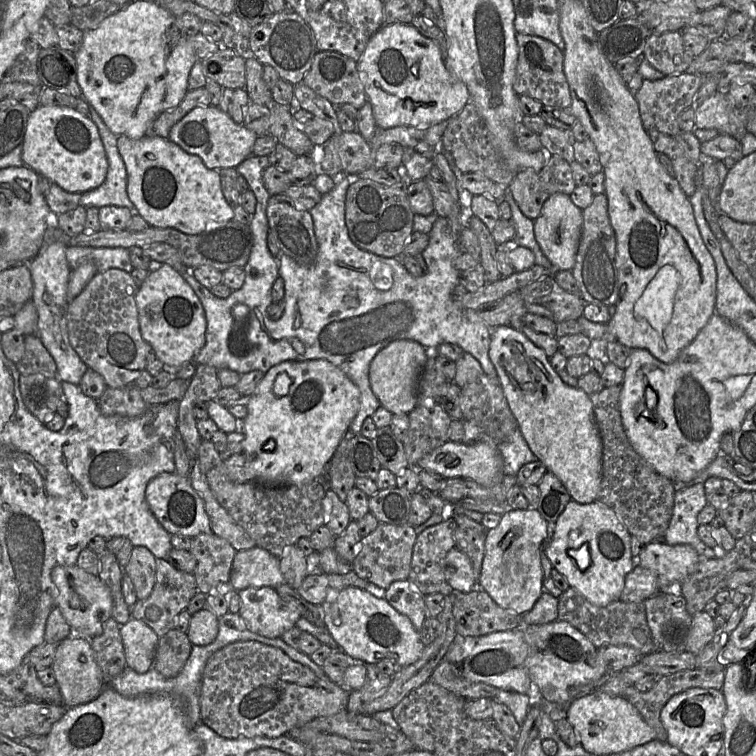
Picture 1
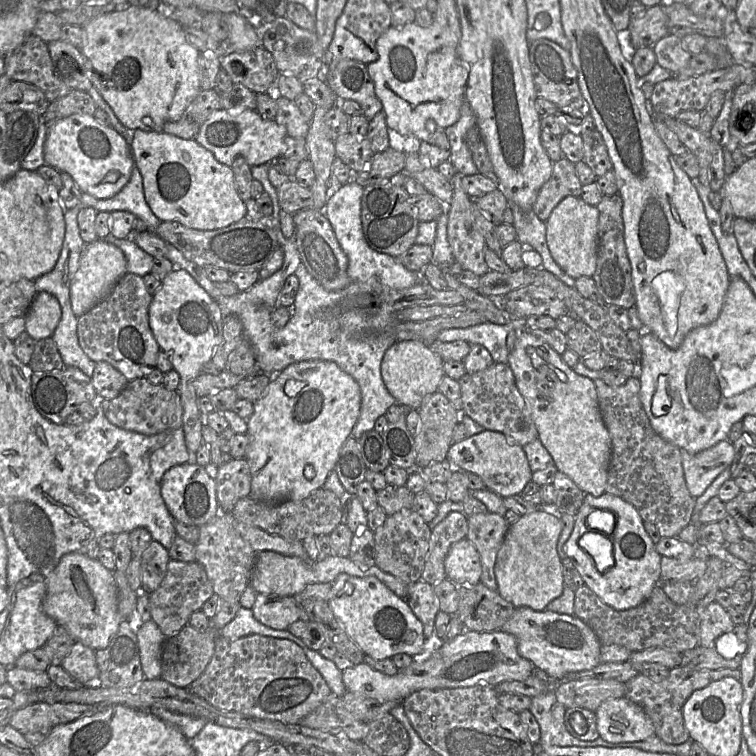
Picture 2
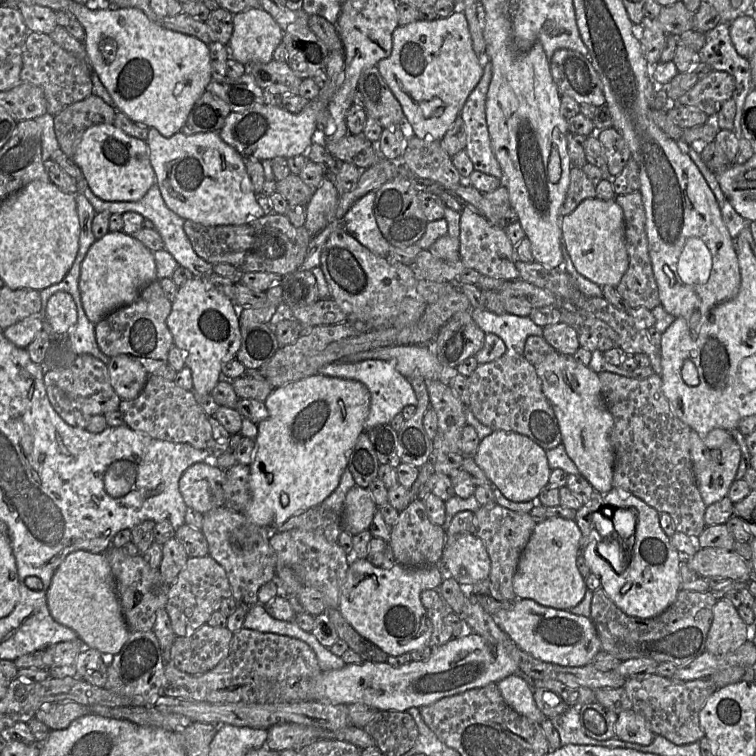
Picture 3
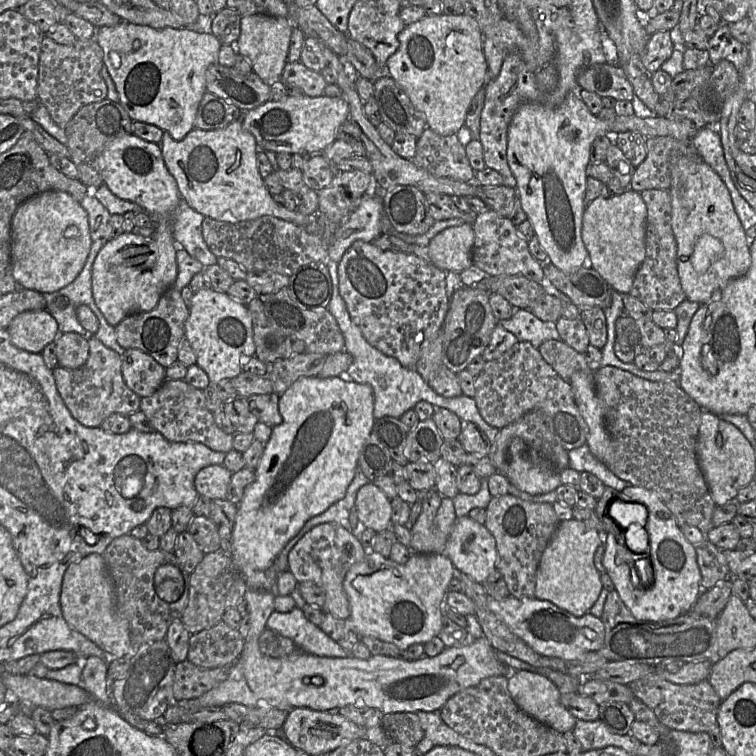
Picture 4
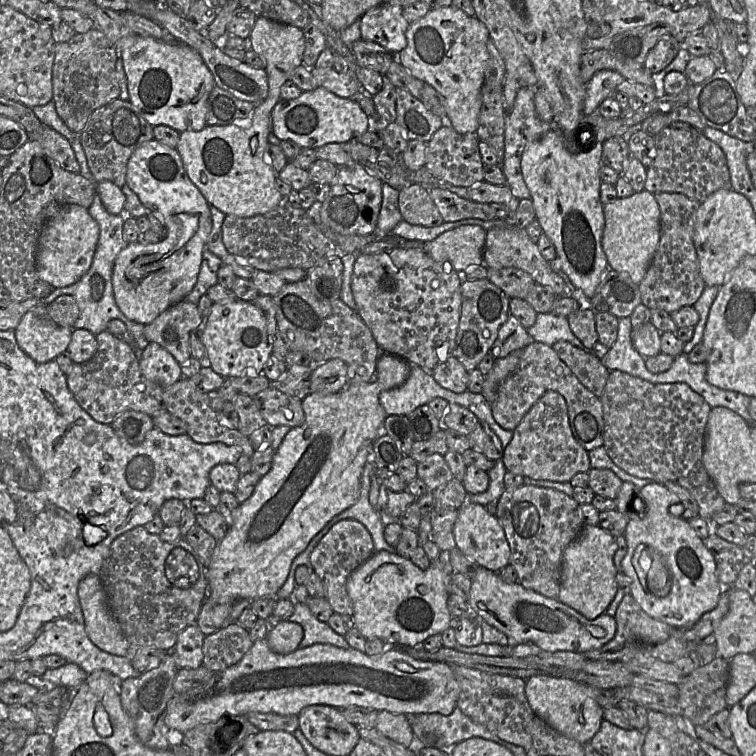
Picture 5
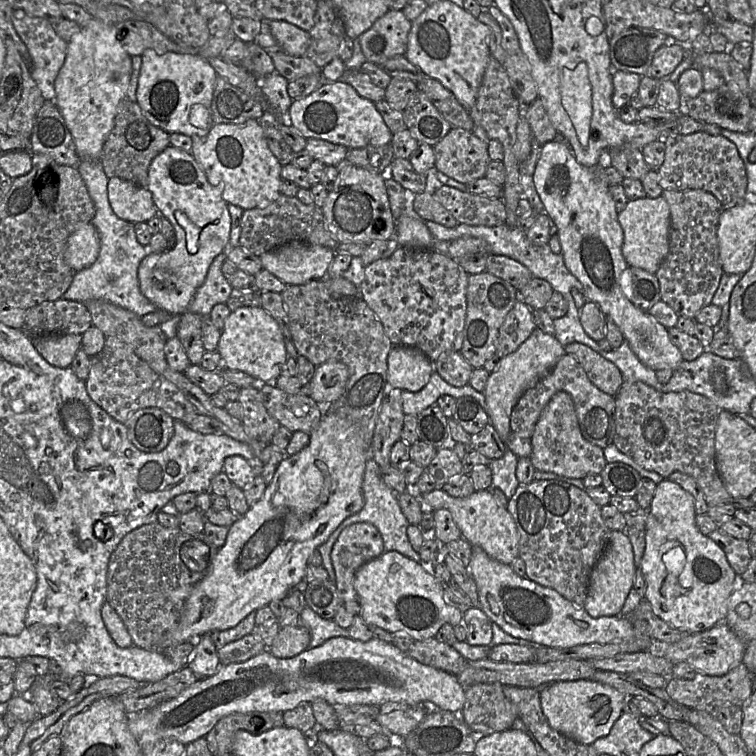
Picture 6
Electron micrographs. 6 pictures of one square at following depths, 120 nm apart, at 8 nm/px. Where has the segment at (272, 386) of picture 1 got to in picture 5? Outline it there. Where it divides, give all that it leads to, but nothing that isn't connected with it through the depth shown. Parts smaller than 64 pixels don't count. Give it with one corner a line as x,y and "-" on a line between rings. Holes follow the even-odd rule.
382,353
373,382
353,384
331,394
311,392
301,399
304,423
291,427
285,435
275,450
270,471
260,478
251,497
238,506
233,525
215,548
208,571
208,599
219,604
233,604
242,599
254,601
276,597
296,557
332,518
358,501
364,466
388,416
379,395
382,391
402,385
409,376
411,365
398,356

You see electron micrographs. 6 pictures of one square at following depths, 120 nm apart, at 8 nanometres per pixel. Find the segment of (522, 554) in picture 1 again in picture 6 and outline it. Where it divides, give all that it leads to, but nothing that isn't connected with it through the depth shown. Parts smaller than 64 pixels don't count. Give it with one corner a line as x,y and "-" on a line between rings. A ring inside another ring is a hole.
611,531
606,547
589,576
587,597
583,604
585,611
593,618
619,616
633,588
635,575
636,566
629,537
622,531

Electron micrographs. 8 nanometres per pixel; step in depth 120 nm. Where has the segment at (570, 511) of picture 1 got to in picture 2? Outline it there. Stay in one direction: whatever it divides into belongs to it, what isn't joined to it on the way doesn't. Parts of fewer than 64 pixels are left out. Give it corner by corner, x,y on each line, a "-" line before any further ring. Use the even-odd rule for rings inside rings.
604,493
603,495
601,495
601,496
599,496
599,497
586,494
586,495
585,495
585,499
584,499
584,501
583,501
583,504
581,505
581,507
580,507
580,508
578,509
578,511
576,512
576,515
575,515
575,524
574,524
573,530
572,530
572,532
571,532
571,535
569,536
568,540
566,541
566,543
564,544
562,550
563,550
563,553
564,553
568,558
570,558
571,560
573,560
573,562
574,562
575,565
577,566
578,571
579,571
579,573
580,573
582,579
584,580
585,586
587,586
587,587
590,588
592,591
594,591
594,592
603,600
604,603
606,603
608,606
614,608
615,610
627,610
627,609
634,608
634,607
640,605
641,603
643,603
643,602
651,595
651,593
652,593
652,591
654,590
654,588
655,588
657,585
660,584
661,560
662,560
662,556
661,556
661,555
657,552
657,550
656,550
656,542
654,542
654,539
652,539
651,536
648,534
647,529
646,529
646,524
645,524
644,521
642,520
642,518
641,518
640,514
638,513
638,511
636,510
636,508
635,508
633,505
631,505
630,503
626,502
625,500
623,500
622,498
620,498
620,497
618,497
618,496
615,496
615,495
612,495
612,494
608,494
608,493
-
597,510
602,510
602,511
604,511
604,512
611,512
611,513
613,514
613,516
614,516
614,521
613,521
613,528
612,528
612,530
609,531
609,529
606,528
606,529
604,530
604,533
602,534
602,535
604,535
604,534
607,535
608,541
610,542
609,548
610,548
610,552
611,552
611,558
609,558
607,554
606,554
606,557
604,557
604,555
603,555
603,552
604,552
604,544
605,544
605,540
604,540
604,537
603,537
603,536
595,537
595,541
596,541
596,552
595,552
595,550
593,550
593,553
595,554
596,557
594,557
594,556
593,556
590,552
588,552
588,550
587,550
587,548
590,549
591,547
594,547
594,546
595,546
595,542
594,542
594,541
591,541
591,543
590,543
590,541
589,541
589,540
591,540
591,539
594,539
594,538
593,538
593,537
594,537
594,531
591,530
592,524
591,524
591,522
590,522
590,517
589,517
589,519
587,519
587,517
588,517
588,515
590,515
593,511
597,511

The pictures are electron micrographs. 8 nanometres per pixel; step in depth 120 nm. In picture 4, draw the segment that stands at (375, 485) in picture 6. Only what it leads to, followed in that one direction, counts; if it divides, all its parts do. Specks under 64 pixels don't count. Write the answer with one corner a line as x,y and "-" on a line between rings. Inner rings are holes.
357,467
355,476
347,489
345,497
331,505
323,513
308,520
299,533
304,533
305,535
315,526
325,523
338,524
346,528
350,528
351,524
351,533
359,539
360,534
363,533
366,528
358,520
355,500
358,490
368,483
370,483
368,478
362,470

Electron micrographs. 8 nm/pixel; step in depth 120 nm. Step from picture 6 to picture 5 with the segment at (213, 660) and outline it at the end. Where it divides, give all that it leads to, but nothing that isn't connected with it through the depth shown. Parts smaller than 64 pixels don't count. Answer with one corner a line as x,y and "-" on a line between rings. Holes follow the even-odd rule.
191,625
181,631
173,648
179,668
198,668
203,664
203,644
206,635

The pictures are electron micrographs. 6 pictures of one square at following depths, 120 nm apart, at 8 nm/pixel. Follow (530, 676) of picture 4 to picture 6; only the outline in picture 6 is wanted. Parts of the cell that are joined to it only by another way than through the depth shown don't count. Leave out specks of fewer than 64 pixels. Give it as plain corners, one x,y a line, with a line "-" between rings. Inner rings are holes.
594,680
560,681
540,689
540,704
550,726
568,738
592,745
607,736
624,713
627,696
617,689

